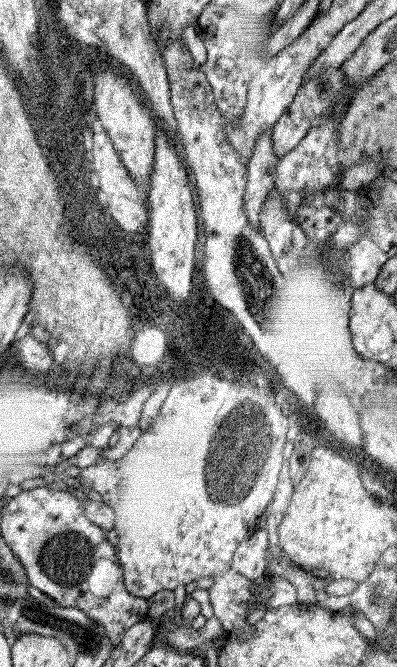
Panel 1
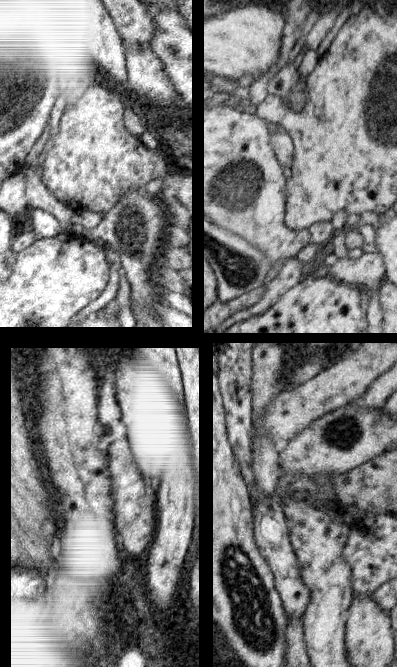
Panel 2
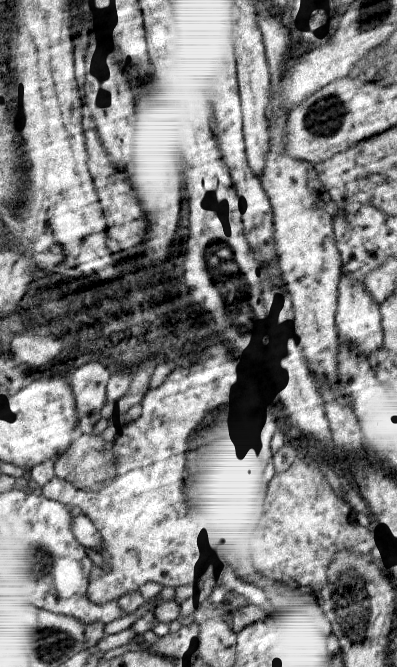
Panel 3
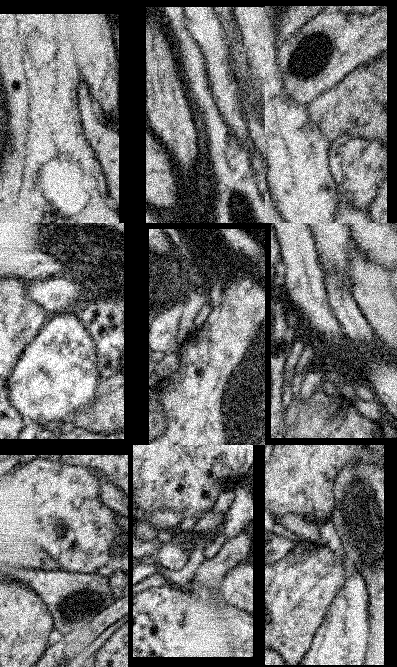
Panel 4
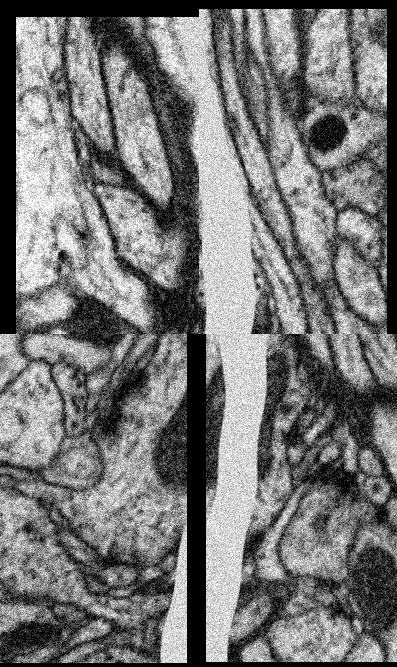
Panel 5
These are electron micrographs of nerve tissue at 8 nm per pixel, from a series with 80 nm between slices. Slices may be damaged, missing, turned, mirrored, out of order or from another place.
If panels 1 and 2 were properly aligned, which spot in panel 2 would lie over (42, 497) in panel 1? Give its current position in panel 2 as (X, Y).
(227, 116)

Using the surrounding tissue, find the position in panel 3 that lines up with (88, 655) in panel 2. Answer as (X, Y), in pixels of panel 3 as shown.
(74, 346)

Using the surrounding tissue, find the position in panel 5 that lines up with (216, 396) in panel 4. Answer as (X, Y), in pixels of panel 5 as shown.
(149, 446)

